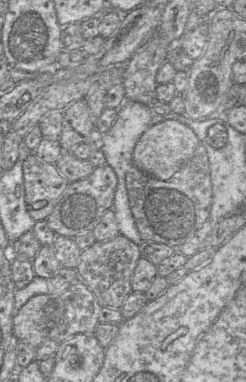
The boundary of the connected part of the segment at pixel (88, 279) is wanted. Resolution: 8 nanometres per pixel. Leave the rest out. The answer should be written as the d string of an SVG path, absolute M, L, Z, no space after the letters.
M119 234L108 241L95 241L92 246L82 250L76 271L101 307L121 309L132 292L132 277L140 258L139 246Z

